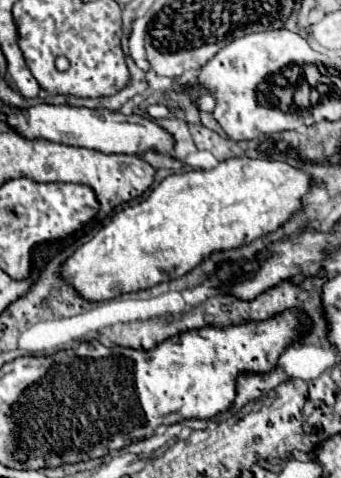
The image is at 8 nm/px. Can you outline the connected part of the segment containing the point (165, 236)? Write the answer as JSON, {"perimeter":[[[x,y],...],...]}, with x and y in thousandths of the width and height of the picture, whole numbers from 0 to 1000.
{"perimeter":[[[683,328],[648,337],[630,354],[613,358],[496,366],[437,404],[431,416],[337,446],[261,508],[238,513],[185,550],[185,579],[255,630],[314,630],[378,609],[437,605],[472,588],[519,584],[560,567],[625,525],[724,513],[765,492],[812,483],[889,433],[889,412],[906,408],[918,383],[924,379],[889,354],[853,349],[848,341],[730,328]]]}

